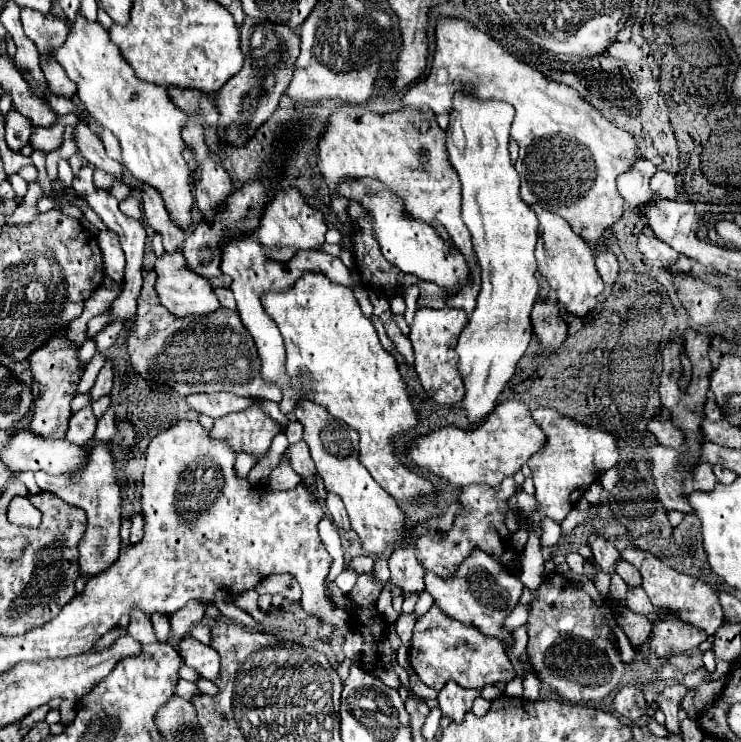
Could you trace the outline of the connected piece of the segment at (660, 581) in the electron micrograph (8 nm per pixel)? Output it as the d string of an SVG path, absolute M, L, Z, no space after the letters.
M624 549L620 555L622 555L622 559L632 563L634 567L638 567L638 571L642 575L642 589L646 591L646 595L650 597L650 601L656 607L664 607L664 609L676 611L678 619L704 629L708 635L714 635L716 629L724 623L724 615L722 615L720 601L718 601L718 593L708 583L674 571L672 567L668 567L666 563L662 563L658 557L654 557L648 551Z

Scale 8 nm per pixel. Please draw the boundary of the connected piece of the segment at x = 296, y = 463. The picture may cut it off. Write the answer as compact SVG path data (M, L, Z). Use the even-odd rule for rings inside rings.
M298 441L298 443L290 445L290 447L286 449L286 457L290 459L292 469L294 469L302 479L308 479L308 477L314 477L314 475L316 475L316 467L314 467L314 461L312 461L312 457L310 457L310 451L308 451L306 441Z

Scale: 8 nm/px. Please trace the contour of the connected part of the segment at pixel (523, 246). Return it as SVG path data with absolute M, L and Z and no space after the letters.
M454 93L452 103L446 151L462 183L462 219L472 235L474 253L482 267L476 309L456 345L460 357L458 371L466 387L464 407L470 423L478 423L494 409L500 391L514 375L516 363L532 337L530 309L538 295L534 277L538 219L518 197L520 177L508 157L514 107L498 99L476 99L470 93Z

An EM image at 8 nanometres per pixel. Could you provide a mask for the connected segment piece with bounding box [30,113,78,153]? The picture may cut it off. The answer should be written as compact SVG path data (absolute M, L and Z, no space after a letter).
M74 113L59 116L57 126L52 129L38 128L35 129L30 137L31 145L34 150L51 152L57 149L63 142L64 121L68 121L70 127L74 127L78 123L78 117Z

